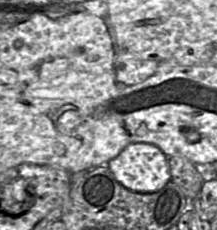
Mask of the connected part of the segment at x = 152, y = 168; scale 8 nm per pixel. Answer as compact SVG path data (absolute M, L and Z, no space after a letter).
M144 142L128 144L107 167L125 188L153 193L171 181L168 159L156 145Z

